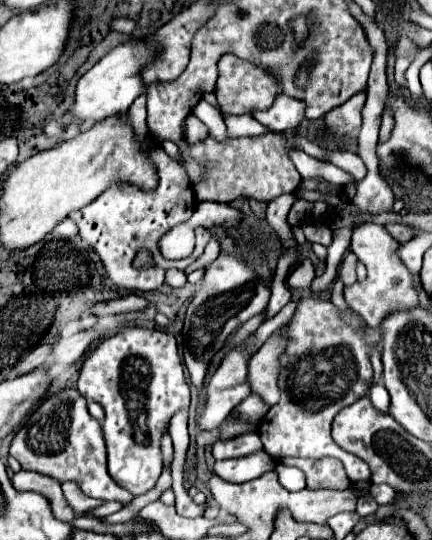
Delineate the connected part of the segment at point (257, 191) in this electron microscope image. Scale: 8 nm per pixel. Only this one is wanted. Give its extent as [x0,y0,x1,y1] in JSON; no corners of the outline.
[192,133,300,203]

